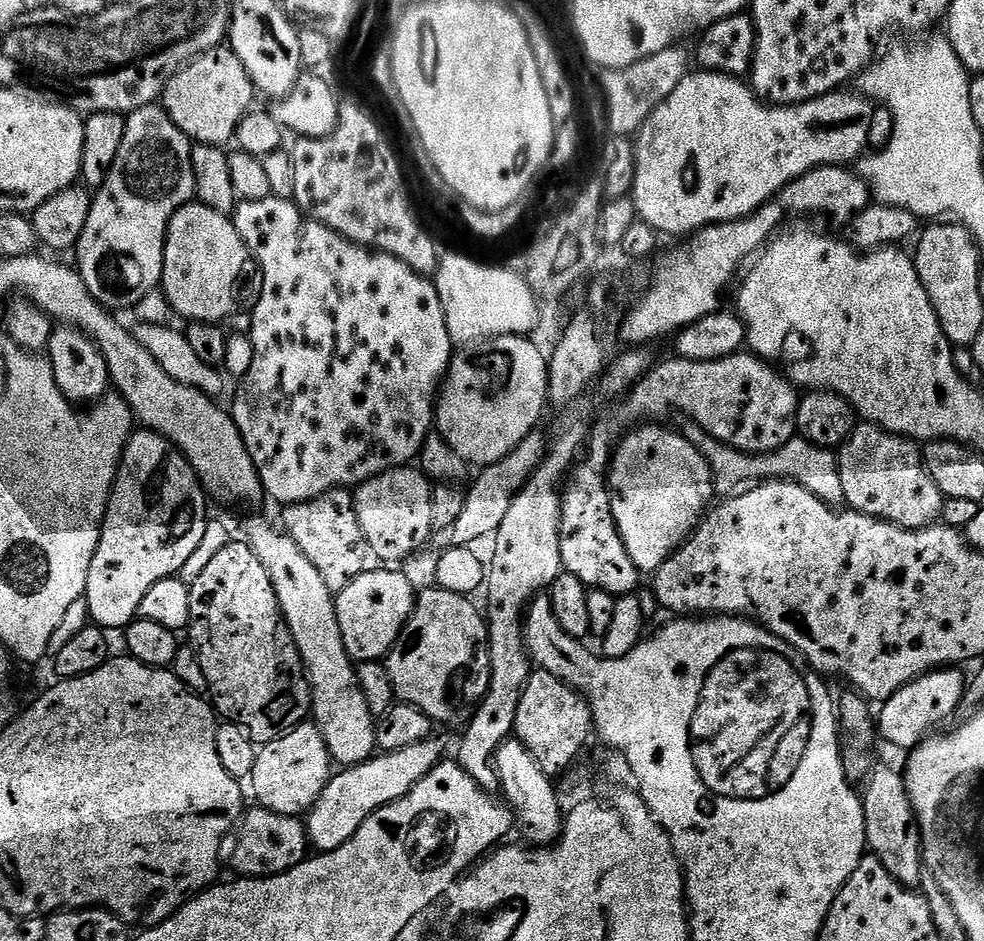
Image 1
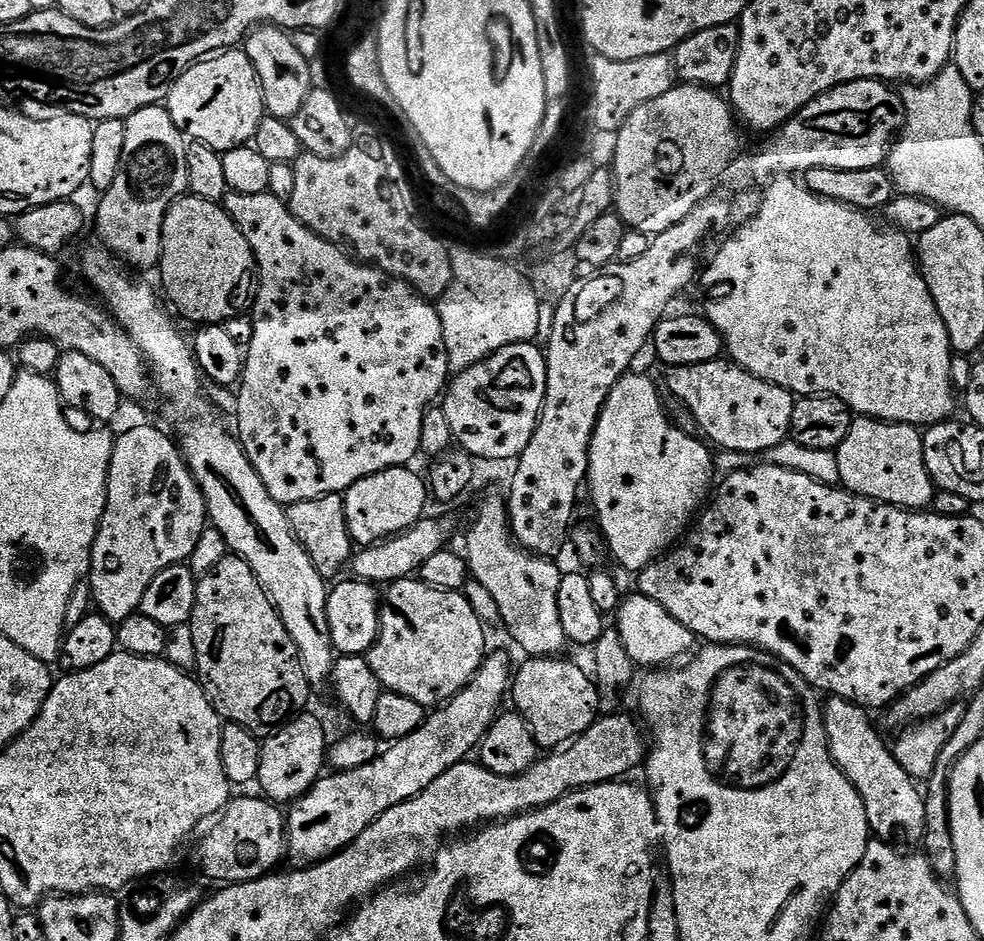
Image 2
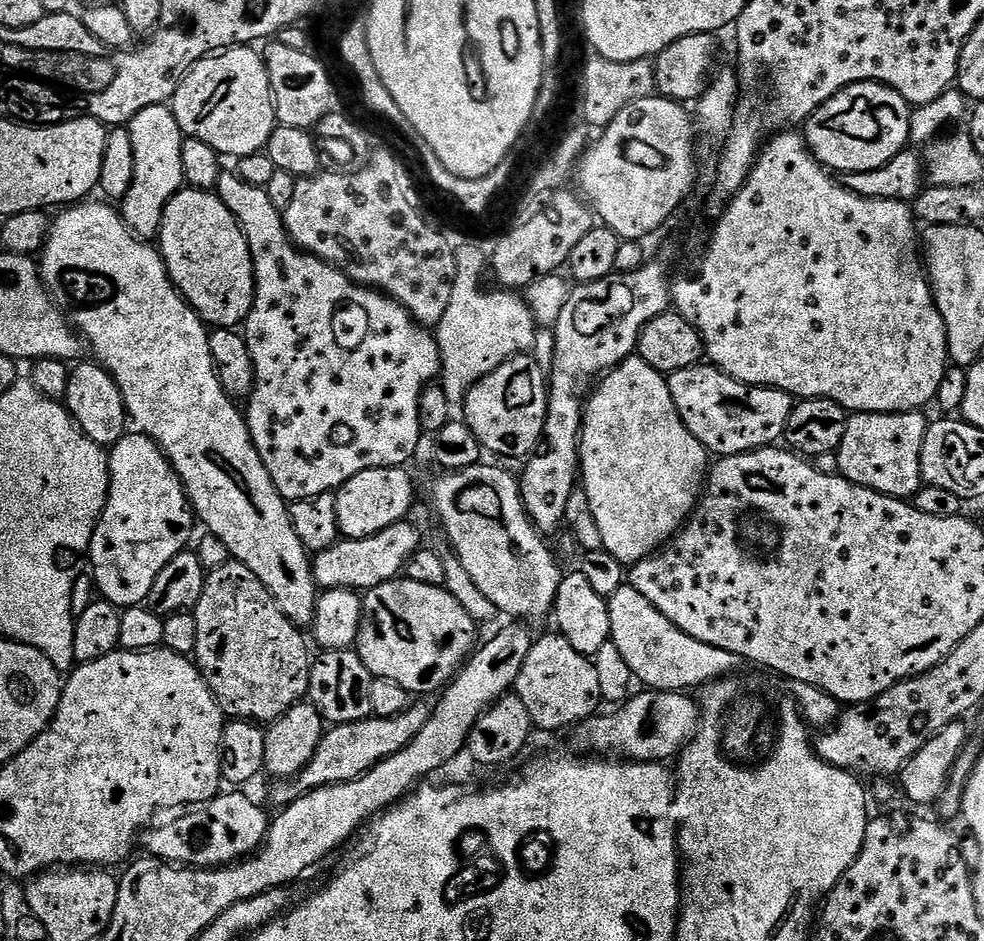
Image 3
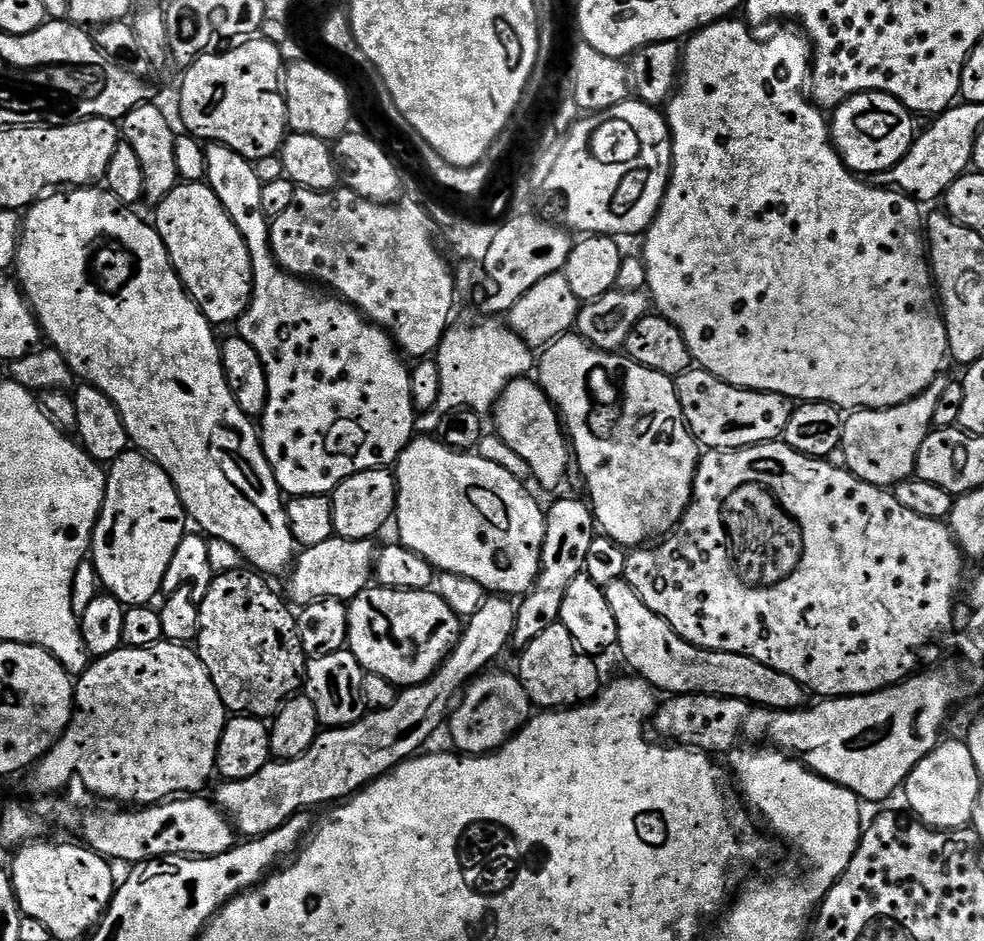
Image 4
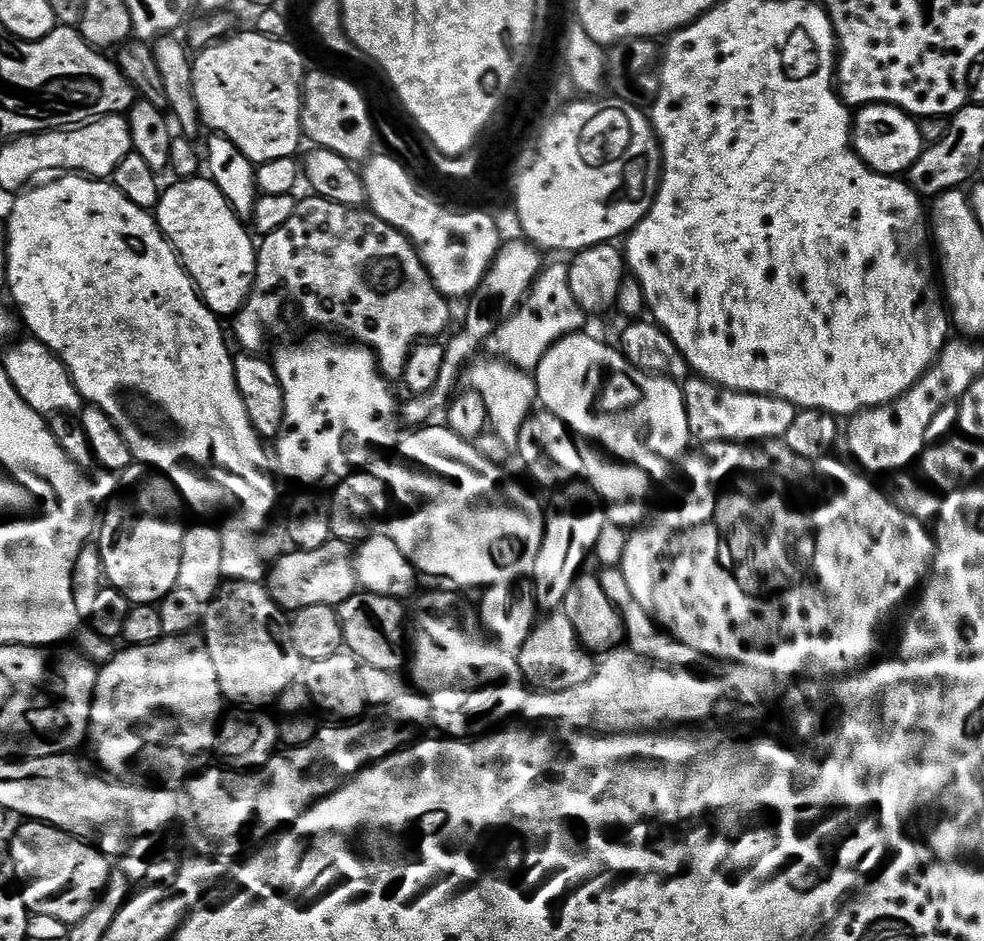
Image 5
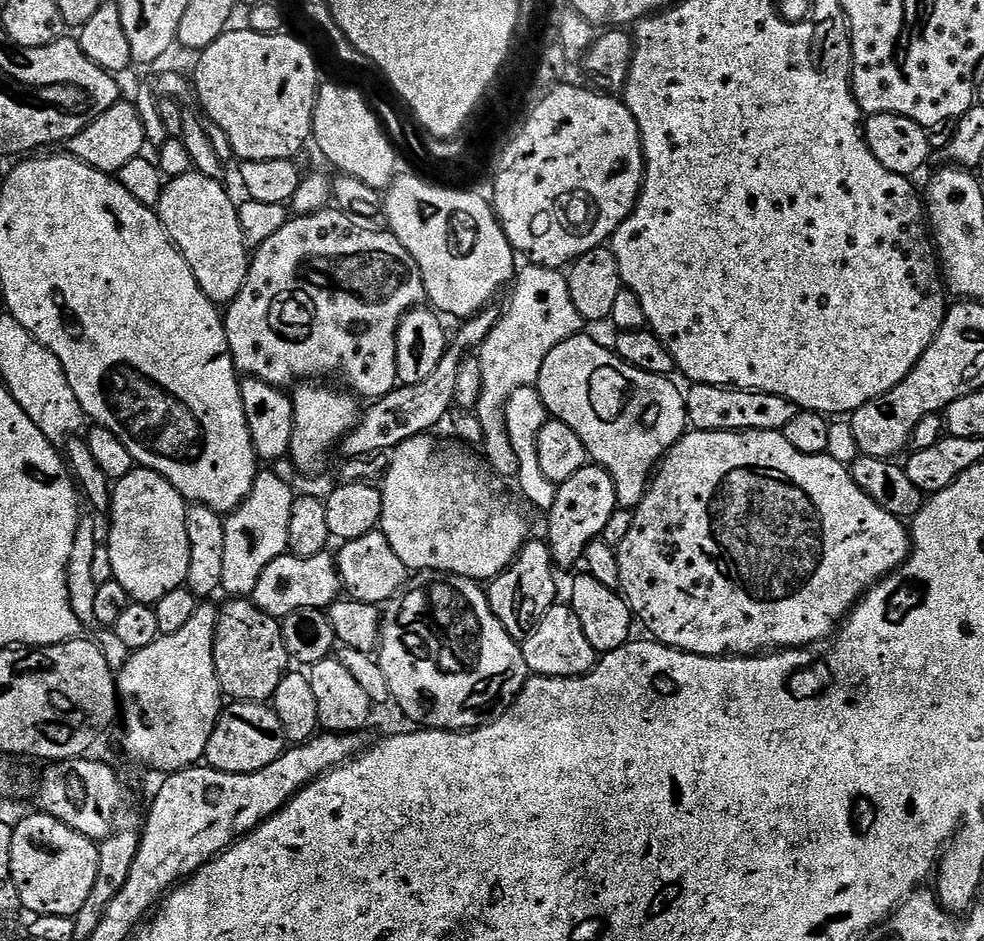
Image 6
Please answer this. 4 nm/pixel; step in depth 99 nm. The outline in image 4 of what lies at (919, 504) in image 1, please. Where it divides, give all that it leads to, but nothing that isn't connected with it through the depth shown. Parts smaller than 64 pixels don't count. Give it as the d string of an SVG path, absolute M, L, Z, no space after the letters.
M934 381L925 392L893 408L861 408L844 421L840 447L846 450L846 468L862 482L885 490L895 489L904 480L913 479L918 450L933 431L934 406L942 398L945 381Z

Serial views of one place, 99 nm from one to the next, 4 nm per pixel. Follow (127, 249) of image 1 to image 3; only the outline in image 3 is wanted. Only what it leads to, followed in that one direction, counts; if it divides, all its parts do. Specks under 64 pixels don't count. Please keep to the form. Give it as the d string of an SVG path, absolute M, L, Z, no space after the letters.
M168 104L146 106L127 125L130 142L134 142L134 182L119 201L118 211L124 217L124 225L141 240L151 241L159 237L160 223L166 206L185 187L182 174L182 142L186 138L181 132Z

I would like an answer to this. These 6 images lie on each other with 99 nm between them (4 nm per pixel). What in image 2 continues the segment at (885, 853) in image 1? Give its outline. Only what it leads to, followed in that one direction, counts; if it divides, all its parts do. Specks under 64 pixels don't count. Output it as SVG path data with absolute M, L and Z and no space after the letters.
M829 695L822 704L824 729L828 739L828 749L832 761L844 772L858 790L862 806L866 806L868 831L873 837L889 842L901 836L910 843L919 845L924 839L926 826L926 806L921 785L912 779L902 766L892 757L891 747L876 733L872 725L869 709L860 708L846 698Z

